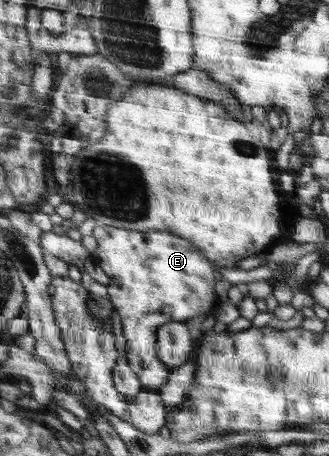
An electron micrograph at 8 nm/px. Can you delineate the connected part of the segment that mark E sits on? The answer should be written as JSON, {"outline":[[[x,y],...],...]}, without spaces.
{"outline":[[[98,224],[92,232],[93,238],[97,241],[95,252],[90,254],[93,263],[111,278],[107,285],[107,294],[115,311],[121,317],[123,336],[126,340],[126,356],[131,370],[137,374],[143,388],[159,390],[168,383],[174,375],[171,368],[155,354],[155,332],[159,326],[177,321],[187,322],[189,316],[206,315],[207,310],[213,306],[215,292],[215,266],[207,260],[207,257],[197,249],[197,246],[185,238],[169,232],[155,231],[130,231],[124,228],[115,228]]]}

